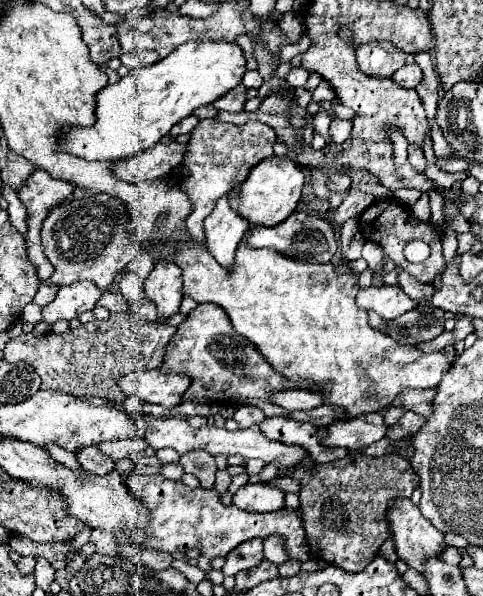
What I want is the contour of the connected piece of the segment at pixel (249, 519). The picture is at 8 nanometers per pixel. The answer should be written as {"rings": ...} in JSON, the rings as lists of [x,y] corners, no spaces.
{"rings":[[[134,471],[126,483],[128,491],[138,499],[138,503],[148,509],[150,521],[138,531],[134,531],[136,547],[152,549],[152,551],[188,551],[198,549],[204,557],[226,557],[232,549],[240,543],[250,541],[254,537],[268,539],[278,535],[284,539],[284,549],[288,557],[294,561],[310,561],[310,547],[306,543],[306,533],[302,525],[302,511],[300,509],[280,509],[272,513],[248,513],[238,509],[236,505],[224,505],[220,501],[218,491],[214,489],[184,489],[182,481],[170,481],[164,475],[142,475]]]}

